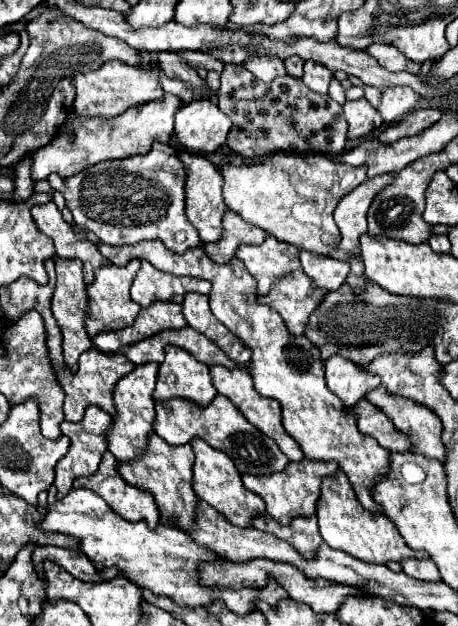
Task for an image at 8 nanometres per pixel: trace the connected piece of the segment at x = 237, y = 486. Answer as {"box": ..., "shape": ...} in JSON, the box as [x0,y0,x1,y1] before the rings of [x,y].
{"box":[191,438,265,528],"shape":[[[201,438],[191,440],[193,452],[195,452],[195,464],[193,464],[193,490],[197,494],[199,500],[205,500],[209,506],[213,506],[217,512],[223,512],[223,516],[227,516],[227,520],[231,520],[231,524],[247,528],[251,526],[251,518],[255,514],[265,512],[265,502],[249,492],[243,482],[241,482],[241,474],[237,472],[233,460],[225,454],[219,452],[215,448],[211,448],[207,442],[203,442]]]}

